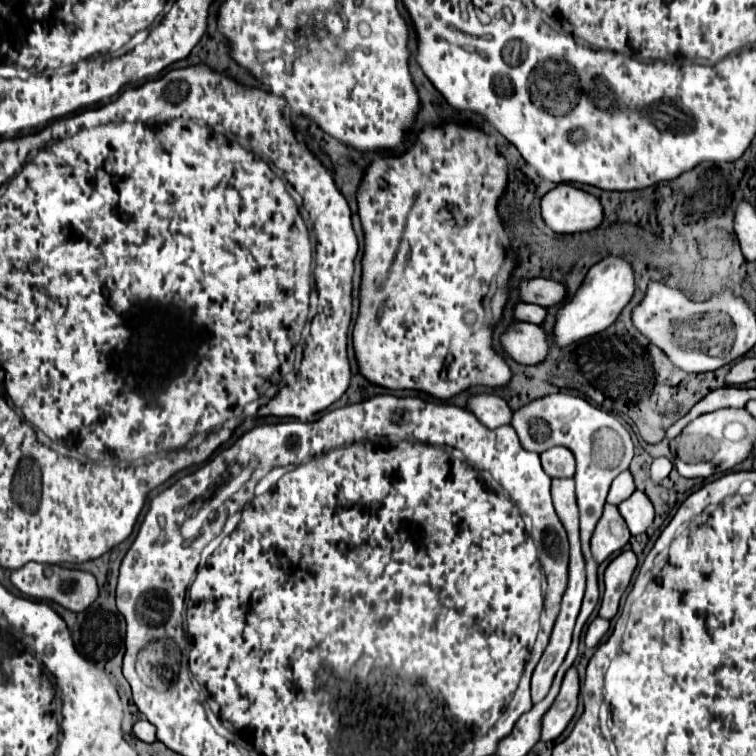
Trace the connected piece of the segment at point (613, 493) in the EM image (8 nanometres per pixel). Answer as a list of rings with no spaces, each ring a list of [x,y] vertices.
[[[626,470],[626,472],[622,472],[622,474],[618,474],[618,476],[614,478],[606,502],[608,502],[608,504],[620,504],[620,502],[626,500],[634,490],[636,490],[636,488],[634,488],[632,474]]]

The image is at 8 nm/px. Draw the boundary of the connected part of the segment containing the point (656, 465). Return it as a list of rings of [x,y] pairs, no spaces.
[[[656,458],[652,462],[652,466],[650,466],[650,478],[654,482],[660,482],[660,480],[664,480],[670,474],[670,470],[672,470],[672,460],[668,460],[668,458]]]

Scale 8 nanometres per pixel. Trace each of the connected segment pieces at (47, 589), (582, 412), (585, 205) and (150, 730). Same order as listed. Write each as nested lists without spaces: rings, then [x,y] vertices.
[[[28,562],[22,568],[12,570],[10,574],[10,582],[28,598],[36,598],[36,600],[50,600],[56,602],[72,612],[82,612],[86,610],[98,596],[98,586],[96,586],[96,578],[90,572],[84,570],[76,570],[76,568],[66,568],[66,566],[58,566],[58,564],[38,564],[38,562]]]
[[[556,392],[556,394],[536,398],[536,400],[524,404],[522,408],[514,410],[510,424],[516,430],[520,442],[526,450],[544,452],[546,448],[552,448],[552,446],[566,446],[570,450],[590,450],[590,436],[602,426],[618,428],[618,418],[610,412],[604,412],[604,410],[588,404],[580,396]]]
[[[560,184],[550,190],[542,202],[542,220],[556,234],[588,232],[602,222],[602,206],[592,194]]]
[[[138,720],[132,726],[132,734],[144,742],[154,742],[156,740],[156,728],[148,720]]]

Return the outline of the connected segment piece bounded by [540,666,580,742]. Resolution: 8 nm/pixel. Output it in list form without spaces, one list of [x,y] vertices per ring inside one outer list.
[[[572,666],[562,680],[562,688],[554,704],[546,710],[546,716],[542,716],[542,732],[540,732],[542,742],[552,742],[564,732],[564,728],[568,726],[570,718],[576,712],[578,692],[580,692],[580,680],[576,668]]]

